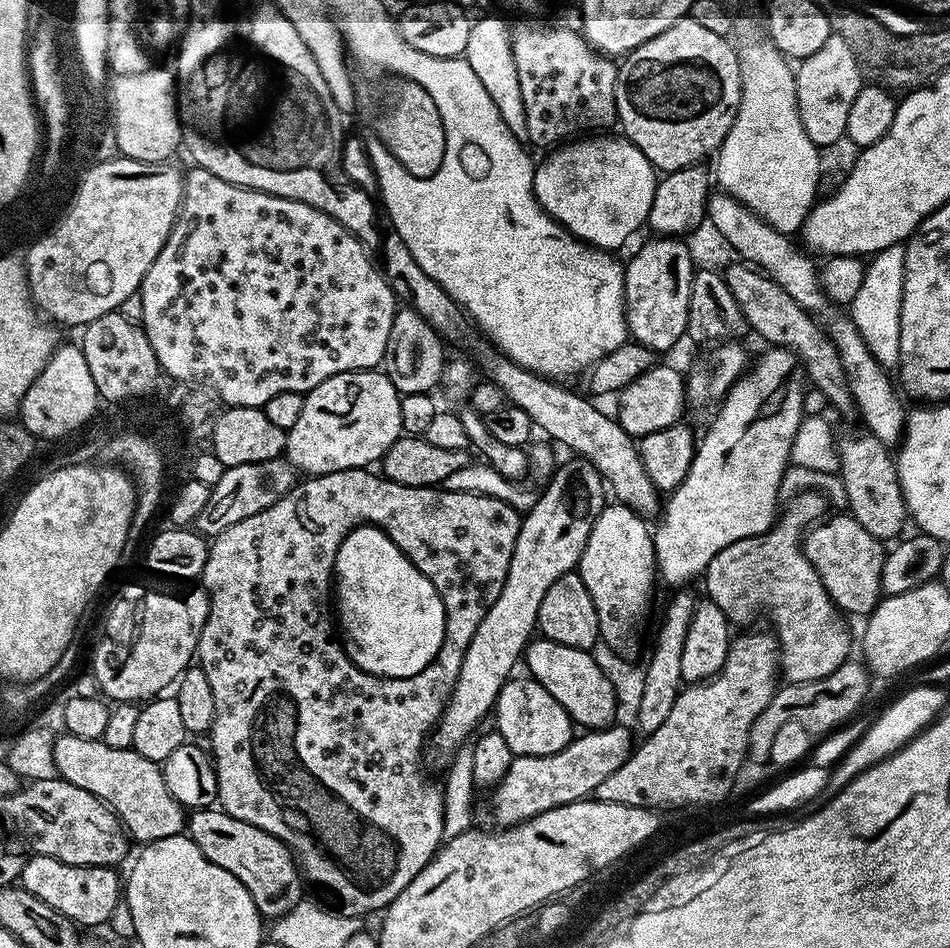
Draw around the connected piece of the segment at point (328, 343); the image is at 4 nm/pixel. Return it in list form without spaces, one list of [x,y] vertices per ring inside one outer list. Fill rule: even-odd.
[[[191,166],[182,176],[180,194],[171,211],[171,224],[160,244],[154,250],[142,278],[136,284],[130,297],[136,304],[134,323],[140,332],[157,377],[165,380],[165,385],[179,386],[191,384],[205,391],[223,408],[250,408],[256,410],[266,398],[275,398],[278,394],[304,396],[318,382],[343,372],[368,370],[380,358],[380,352],[386,342],[388,327],[394,319],[394,301],[388,293],[388,287],[378,275],[377,269],[366,259],[355,240],[344,232],[330,218],[307,208],[284,200],[280,196],[271,196],[268,192],[259,192],[257,188],[244,188],[241,184],[232,184],[210,170]]]

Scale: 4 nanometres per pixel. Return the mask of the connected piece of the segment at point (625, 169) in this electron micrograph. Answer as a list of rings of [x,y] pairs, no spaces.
[[[576,134],[555,146],[549,147],[541,160],[537,159],[532,166],[532,189],[541,209],[553,215],[587,240],[605,246],[616,246],[616,243],[639,222],[649,215],[648,203],[654,183],[654,173],[634,150],[618,134]]]

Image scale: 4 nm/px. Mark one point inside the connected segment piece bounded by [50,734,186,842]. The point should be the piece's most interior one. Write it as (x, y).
(134, 787)

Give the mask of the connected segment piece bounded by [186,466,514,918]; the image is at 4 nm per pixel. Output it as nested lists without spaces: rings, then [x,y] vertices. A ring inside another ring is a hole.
[[[361,466],[315,476],[312,480],[293,479],[285,488],[284,485],[277,487],[272,496],[254,510],[250,510],[250,514],[242,514],[242,518],[234,518],[234,522],[226,522],[198,540],[197,561],[189,570],[186,580],[193,597],[196,597],[196,610],[204,620],[196,637],[195,659],[198,667],[206,674],[206,682],[210,682],[214,698],[210,755],[216,769],[218,807],[221,812],[230,814],[230,818],[238,818],[250,826],[258,826],[258,830],[266,830],[266,834],[274,834],[283,844],[287,844],[292,849],[292,859],[296,861],[296,866],[306,877],[307,883],[309,880],[312,884],[321,884],[328,895],[327,903],[341,916],[363,918],[367,912],[379,913],[387,908],[389,902],[427,866],[442,843],[444,832],[441,789],[437,785],[435,788],[428,784],[427,778],[420,773],[420,751],[424,748],[424,739],[427,736],[429,739],[434,725],[444,713],[445,704],[452,697],[456,679],[462,670],[462,658],[470,646],[470,638],[474,638],[474,630],[478,630],[478,622],[482,622],[486,606],[490,606],[490,598],[494,598],[494,590],[498,590],[502,566],[506,566],[506,554],[510,550],[513,527],[514,517],[503,504],[495,504],[492,500],[483,500],[477,496],[454,494],[440,484],[427,484],[417,488],[398,486],[394,482],[386,482],[375,472]],[[364,527],[370,529],[379,539],[385,540],[389,548],[394,549],[411,568],[416,569],[428,581],[444,619],[444,641],[438,654],[421,672],[413,676],[386,678],[364,672],[345,655],[341,641],[334,635],[334,622],[326,610],[326,585],[330,580],[332,560],[336,557],[342,541]]]

